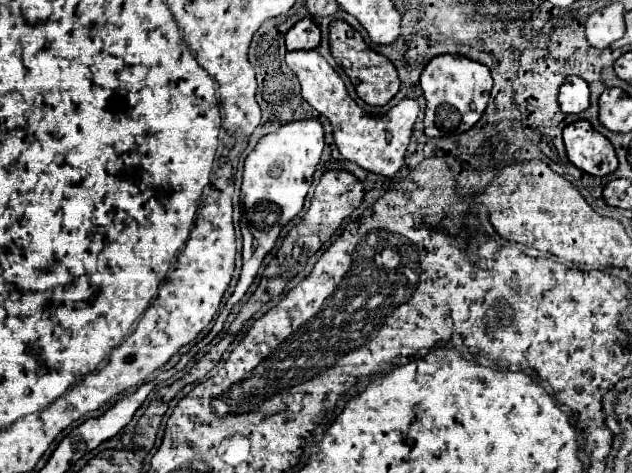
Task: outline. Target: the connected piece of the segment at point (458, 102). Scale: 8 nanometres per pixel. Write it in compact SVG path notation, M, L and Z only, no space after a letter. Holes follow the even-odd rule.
M445 53L433 57L421 73L421 89L427 99L425 121L423 121L425 135L445 137L445 135L459 135L471 129L481 119L487 107L491 87L493 79L485 65L457 53ZM451 111L455 111L457 115L451 115Z

